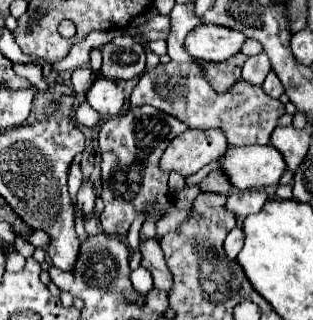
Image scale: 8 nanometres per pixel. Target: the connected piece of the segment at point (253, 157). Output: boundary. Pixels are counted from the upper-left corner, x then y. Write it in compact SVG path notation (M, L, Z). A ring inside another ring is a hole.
M271 144L229 148L221 168L229 176L231 184L239 190L279 184L287 170L283 154L279 154L279 150L275 150Z

